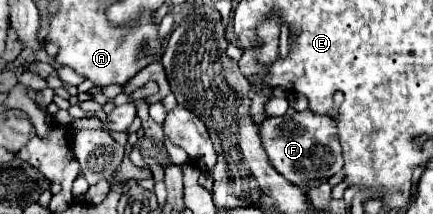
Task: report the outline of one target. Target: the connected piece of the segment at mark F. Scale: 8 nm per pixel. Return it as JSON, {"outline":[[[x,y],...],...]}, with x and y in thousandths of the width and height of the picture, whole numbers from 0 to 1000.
{"outline":[[[695,519],[654,547],[621,547],[603,584],[603,659],[635,790],[700,893],[751,855],[792,780],[792,706],[778,650],[778,593],[769,593],[769,565],[755,537]]]}

